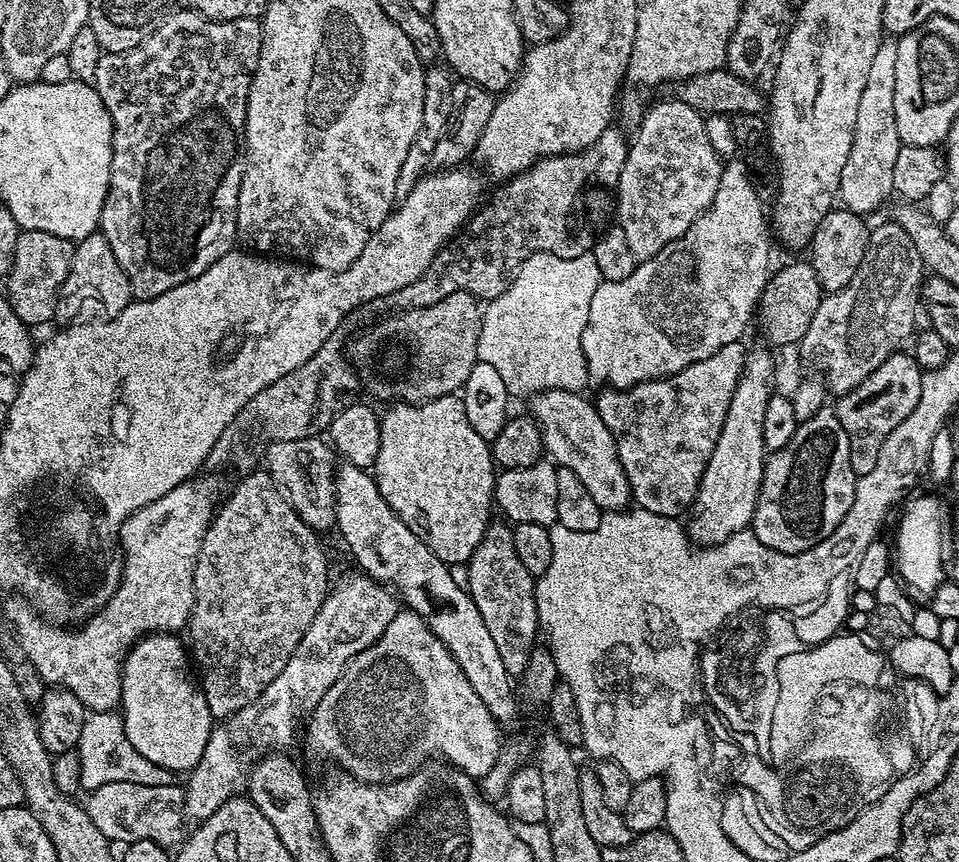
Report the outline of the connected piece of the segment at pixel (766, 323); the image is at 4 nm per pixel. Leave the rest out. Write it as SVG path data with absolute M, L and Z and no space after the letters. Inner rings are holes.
M796 260L785 268L771 273L766 286L760 295L758 305L758 324L764 336L772 344L796 344L803 341L806 330L810 330L810 322L814 322L814 314L818 314L818 306L822 299L822 289L818 282L818 274L814 274L811 263Z

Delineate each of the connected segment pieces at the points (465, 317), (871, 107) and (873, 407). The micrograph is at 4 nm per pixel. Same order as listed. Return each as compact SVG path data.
M459 292L450 294L450 298L442 298L442 302L434 302L434 306L415 308L399 315L389 314L377 320L354 344L355 355L356 352L360 355L358 375L363 391L380 400L406 404L425 404L428 400L459 393L466 378L470 378L470 370L474 370L478 362L476 355L481 315L481 301L470 294Z
M885 38L874 54L870 70L866 77L866 86L862 90L862 99L858 102L858 122L854 122L854 142L850 146L850 158L842 166L842 178L838 200L849 212L869 214L887 196L893 195L894 161L901 148L898 122L894 122L894 81L898 54L896 40Z
M897 350L870 374L870 378L866 378L866 382L837 399L840 401L834 404L834 411L838 422L842 422L842 430L846 430L846 438L850 438L850 466L857 478L874 470L886 438L890 438L892 431L910 418L910 410L918 406L923 377L924 372L915 358L907 351Z

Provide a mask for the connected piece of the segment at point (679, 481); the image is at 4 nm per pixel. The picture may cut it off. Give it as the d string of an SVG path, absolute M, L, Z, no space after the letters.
M740 340L730 342L730 346L722 346L718 354L710 354L710 358L702 358L702 362L694 362L673 376L647 380L632 388L605 387L597 391L600 393L594 396L596 409L602 422L606 422L606 430L610 430L614 438L614 446L618 446L618 462L622 462L622 470L626 470L632 500L639 507L654 514L677 518L691 509L702 474L710 462L710 454L714 454L714 442L718 442L722 422L726 422L730 398L734 398L738 378L744 371L746 348L742 345Z

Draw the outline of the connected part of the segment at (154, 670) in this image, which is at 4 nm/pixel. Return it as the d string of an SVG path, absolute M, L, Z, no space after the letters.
M153 634L137 640L128 649L128 654L124 657L124 671L120 674L122 694L119 711L124 719L124 736L138 754L154 762L154 765L160 766L168 774L191 772L198 758L202 758L202 750L206 750L206 742L214 727L214 717L210 714L210 706L201 685L192 681L193 669L190 667L189 653L182 640L180 645L179 639L181 637L176 634Z

